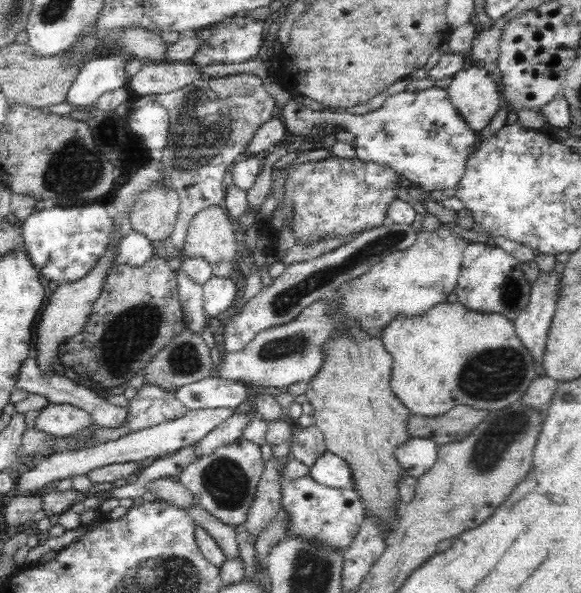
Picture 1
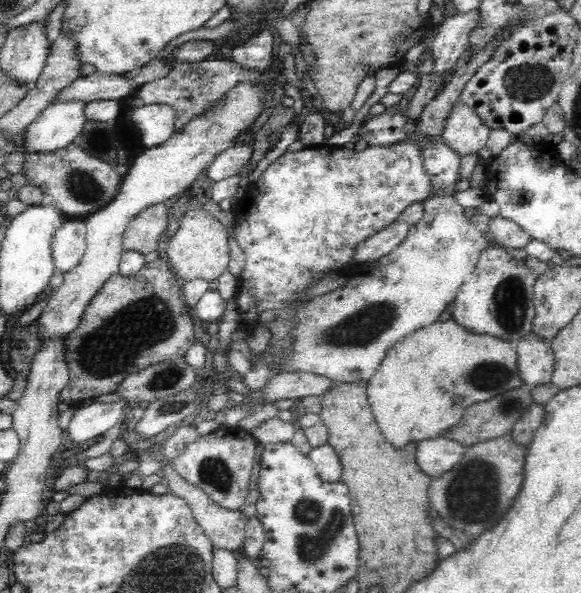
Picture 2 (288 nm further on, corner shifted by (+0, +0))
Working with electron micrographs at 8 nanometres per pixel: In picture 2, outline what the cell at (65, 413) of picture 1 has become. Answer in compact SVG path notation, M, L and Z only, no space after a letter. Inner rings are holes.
M94 402L90 406L82 406L74 412L70 418L70 426L64 432L70 442L78 444L88 444L96 442L96 438L102 438L110 428L118 424L118 420L124 414L126 404L124 402L112 402L112 404L102 404Z

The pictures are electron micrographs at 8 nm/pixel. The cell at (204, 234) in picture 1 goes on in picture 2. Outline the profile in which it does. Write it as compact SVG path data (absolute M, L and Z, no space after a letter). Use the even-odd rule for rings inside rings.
M194 208L186 212L180 222L180 230L174 234L174 238L168 244L168 260L182 282L194 278L206 278L206 282L218 280L228 270L228 262L230 262L226 228L220 224L220 220L210 216L206 210Z

